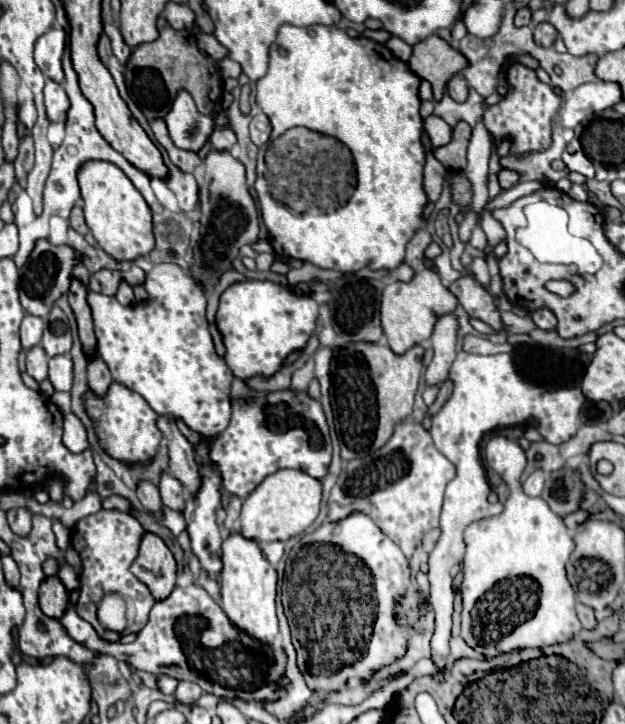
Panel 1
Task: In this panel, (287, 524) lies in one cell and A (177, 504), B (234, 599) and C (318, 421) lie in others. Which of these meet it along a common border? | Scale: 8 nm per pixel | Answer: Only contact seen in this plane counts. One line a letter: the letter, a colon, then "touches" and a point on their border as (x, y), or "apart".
A: apart
B: touches (247, 538)
C: touches (278, 470)

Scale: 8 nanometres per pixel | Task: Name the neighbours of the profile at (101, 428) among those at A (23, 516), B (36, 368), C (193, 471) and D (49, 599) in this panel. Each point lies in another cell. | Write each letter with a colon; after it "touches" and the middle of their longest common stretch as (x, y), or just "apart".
A: apart
B: apart
C: touches (159, 429)
D: apart

